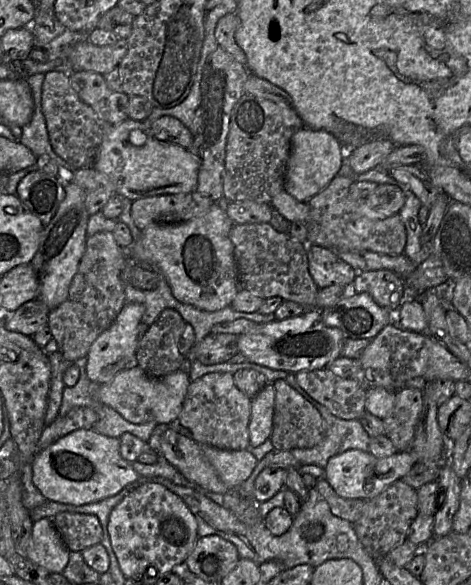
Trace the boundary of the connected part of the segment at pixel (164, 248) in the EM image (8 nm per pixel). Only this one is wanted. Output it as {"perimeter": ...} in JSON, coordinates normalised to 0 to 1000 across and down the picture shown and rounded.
{"perimeter":[[[454,345],[444,361],[399,378],[348,383],[327,381],[299,393],[293,410],[261,424],[285,444],[333,451],[344,462],[367,506],[382,516],[435,532],[486,525],[512,494],[486,398],[497,379]]]}

